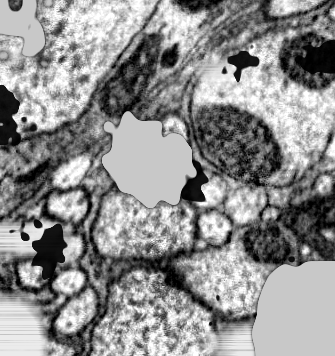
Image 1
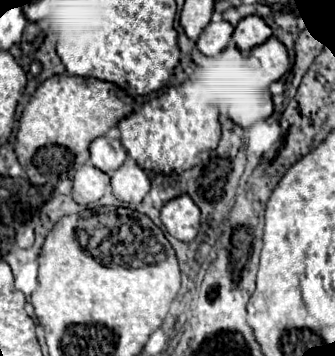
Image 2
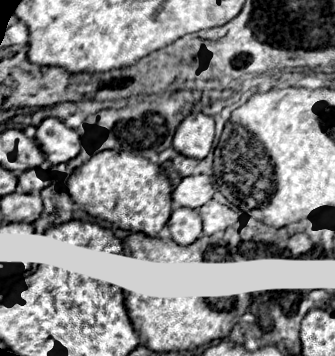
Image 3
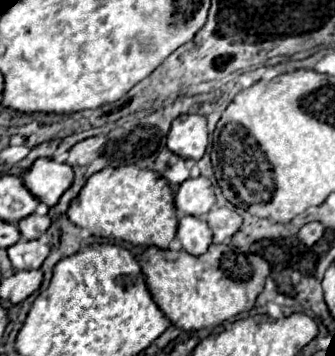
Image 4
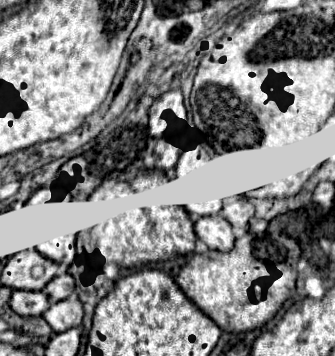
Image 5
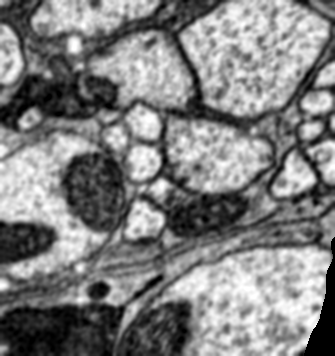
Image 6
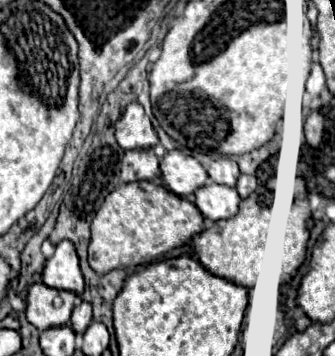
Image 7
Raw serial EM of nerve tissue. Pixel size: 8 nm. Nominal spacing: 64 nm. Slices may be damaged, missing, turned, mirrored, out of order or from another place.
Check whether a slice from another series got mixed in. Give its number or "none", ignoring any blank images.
none

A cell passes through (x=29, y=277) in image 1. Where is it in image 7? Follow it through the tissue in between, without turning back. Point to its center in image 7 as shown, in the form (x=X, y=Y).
(x=59, y=345)

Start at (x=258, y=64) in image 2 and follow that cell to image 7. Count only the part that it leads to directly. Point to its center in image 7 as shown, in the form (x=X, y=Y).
(x=46, y=309)

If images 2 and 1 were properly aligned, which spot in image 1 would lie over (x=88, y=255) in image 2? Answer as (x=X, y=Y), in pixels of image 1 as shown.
(x=272, y=141)

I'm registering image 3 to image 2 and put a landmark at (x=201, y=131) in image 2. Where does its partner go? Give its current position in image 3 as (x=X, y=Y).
(x=110, y=171)

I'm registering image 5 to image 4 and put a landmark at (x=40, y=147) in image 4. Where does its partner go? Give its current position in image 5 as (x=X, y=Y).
(x=32, y=175)

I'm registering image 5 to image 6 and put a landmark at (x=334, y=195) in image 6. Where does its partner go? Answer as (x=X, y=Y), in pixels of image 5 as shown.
(x=1, y=208)

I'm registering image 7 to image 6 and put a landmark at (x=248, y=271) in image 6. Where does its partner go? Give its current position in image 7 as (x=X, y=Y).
(x=37, y=163)

